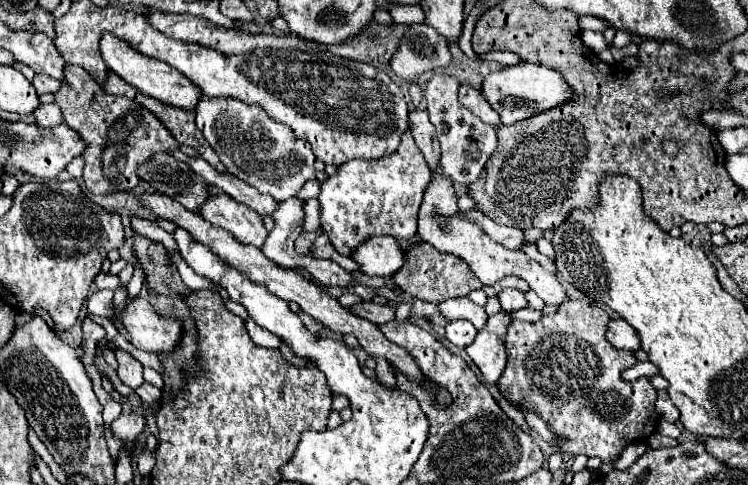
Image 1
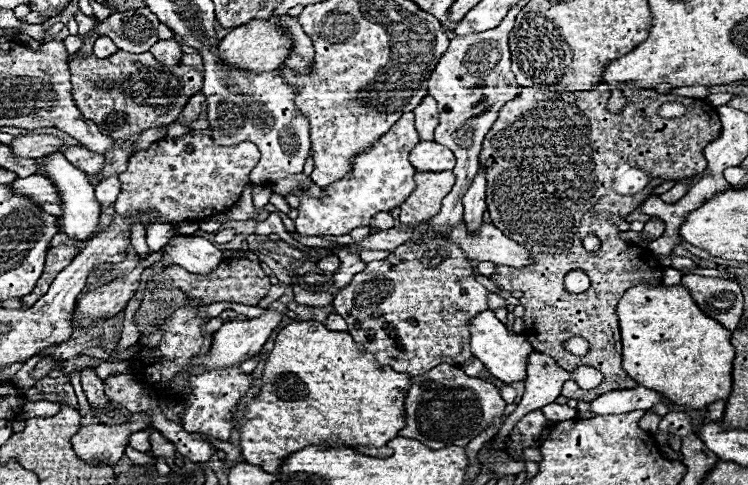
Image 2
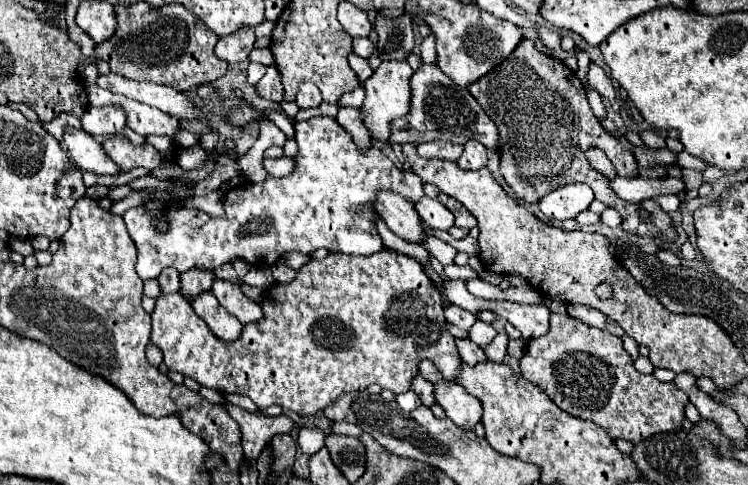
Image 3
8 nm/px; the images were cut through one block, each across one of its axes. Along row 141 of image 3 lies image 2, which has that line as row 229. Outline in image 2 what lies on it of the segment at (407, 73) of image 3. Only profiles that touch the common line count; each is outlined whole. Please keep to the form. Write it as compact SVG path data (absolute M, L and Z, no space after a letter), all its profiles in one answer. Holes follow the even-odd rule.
M380 212L378 216L374 216L374 220L372 220L370 226L376 228L376 230L388 230L388 228L394 226L394 218L392 218L390 212Z

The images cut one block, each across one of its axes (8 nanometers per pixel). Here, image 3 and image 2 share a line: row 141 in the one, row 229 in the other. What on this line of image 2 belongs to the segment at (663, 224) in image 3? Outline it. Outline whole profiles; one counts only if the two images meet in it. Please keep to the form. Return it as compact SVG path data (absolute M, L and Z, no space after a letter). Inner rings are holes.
M522 88L522 92L520 92L514 100L506 102L506 104L502 106L502 110L500 110L500 114L498 114L498 120L494 122L494 126L492 126L490 132L486 134L484 144L482 144L482 152L480 152L480 162L482 162L484 168L486 168L486 180L488 180L486 204L488 204L488 212L490 212L492 224L494 224L496 228L500 228L502 232L506 232L506 236L510 236L512 240L516 240L518 244L522 244L522 246L530 252L530 260L532 260L532 264L526 266L526 268L496 266L496 272L492 274L490 280L492 280L500 290L520 290L520 292L522 292L520 304L526 308L526 314L524 314L524 336L526 336L526 340L530 342L530 346L532 346L536 352L548 354L548 356L554 358L556 364L558 364L560 368L564 368L564 370L574 370L574 368L578 368L578 366L594 366L594 368L598 368L598 370L604 374L604 382L602 382L596 390L582 390L582 388L578 388L578 384L572 382L572 380L564 382L562 396L566 396L568 400L574 398L574 400L590 402L590 400L594 400L594 396L600 396L602 392L610 392L610 390L614 390L614 388L634 388L636 380L630 378L630 376L624 372L624 368L622 368L622 344L620 344L620 328L618 328L616 304L618 304L620 296L622 296L630 286L636 286L636 284L640 284L640 282L644 282L644 284L654 284L654 286L656 286L656 284L662 284L664 268L660 266L660 262L656 260L656 256L654 256L650 250L646 250L646 248L638 248L638 246L632 248L630 242L620 240L620 238L618 238L618 232L620 232L620 230L608 222L610 214L618 214L618 216L626 218L634 208L638 208L638 206L648 198L650 190L656 188L658 184L662 184L662 182L678 182L678 180L682 180L682 178L690 178L690 176L696 176L696 174L700 174L702 170L706 170L706 158L704 158L702 150L704 150L706 144L710 144L710 140L716 140L716 138L720 136L720 132L722 132L722 124L720 124L720 118L718 118L716 108L710 106L708 102L704 102L704 100L680 98L680 96L670 96L670 94L658 94L658 92L654 92L654 90L638 90L638 88L624 88L622 94L624 94L624 98L626 98L626 106L624 106L620 112L612 114L612 112L606 110L606 104L608 104L608 98L610 98L610 92L608 92L608 90L552 92L552 90L546 90L546 88ZM666 102L678 102L678 104L682 104L682 106L686 108L686 114L680 116L680 118L662 118L662 116L658 114L658 110L660 110ZM620 164L628 164L628 166L638 168L638 170L644 170L644 172L648 174L650 182L648 182L648 186L646 186L646 188L648 188L646 194L644 194L644 192L642 192L642 194L636 192L634 196L622 196L622 194L618 194L618 192L612 188L612 174L614 174L614 170L616 170ZM588 234L596 234L596 236L600 238L602 248L600 248L598 254L590 254L590 252L584 250L582 238L588 236ZM576 268L582 270L582 272L586 272L588 278L590 278L590 282L592 282L592 286L590 286L586 292L582 292L582 294L570 294L570 292L564 290L564 276L566 276L568 272L576 270ZM574 336L582 336L582 338L586 338L586 340L590 342L590 352L588 352L586 356L582 356L582 358L580 358L580 356L572 356L572 354L562 346L564 340L574 338Z

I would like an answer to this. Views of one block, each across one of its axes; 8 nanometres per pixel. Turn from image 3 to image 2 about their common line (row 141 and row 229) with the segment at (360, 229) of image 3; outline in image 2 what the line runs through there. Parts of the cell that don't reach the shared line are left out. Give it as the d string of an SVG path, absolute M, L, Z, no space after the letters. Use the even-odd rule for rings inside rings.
M402 114L402 118L384 134L370 150L358 154L354 158L354 168L350 178L342 178L328 188L324 188L326 196L316 200L312 196L300 194L300 208L296 222L296 232L304 236L342 236L350 234L354 228L370 226L370 220L378 212L390 212L400 206L410 192L414 190L414 166L408 162L408 154L418 144L418 132L414 128L414 114Z

